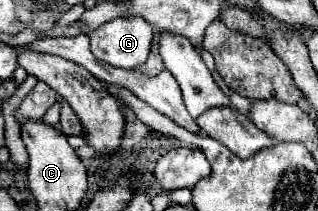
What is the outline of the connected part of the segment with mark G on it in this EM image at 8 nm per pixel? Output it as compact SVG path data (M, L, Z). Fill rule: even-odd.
M113 19L91 33L91 51L111 67L135 69L147 61L153 29L145 19Z

